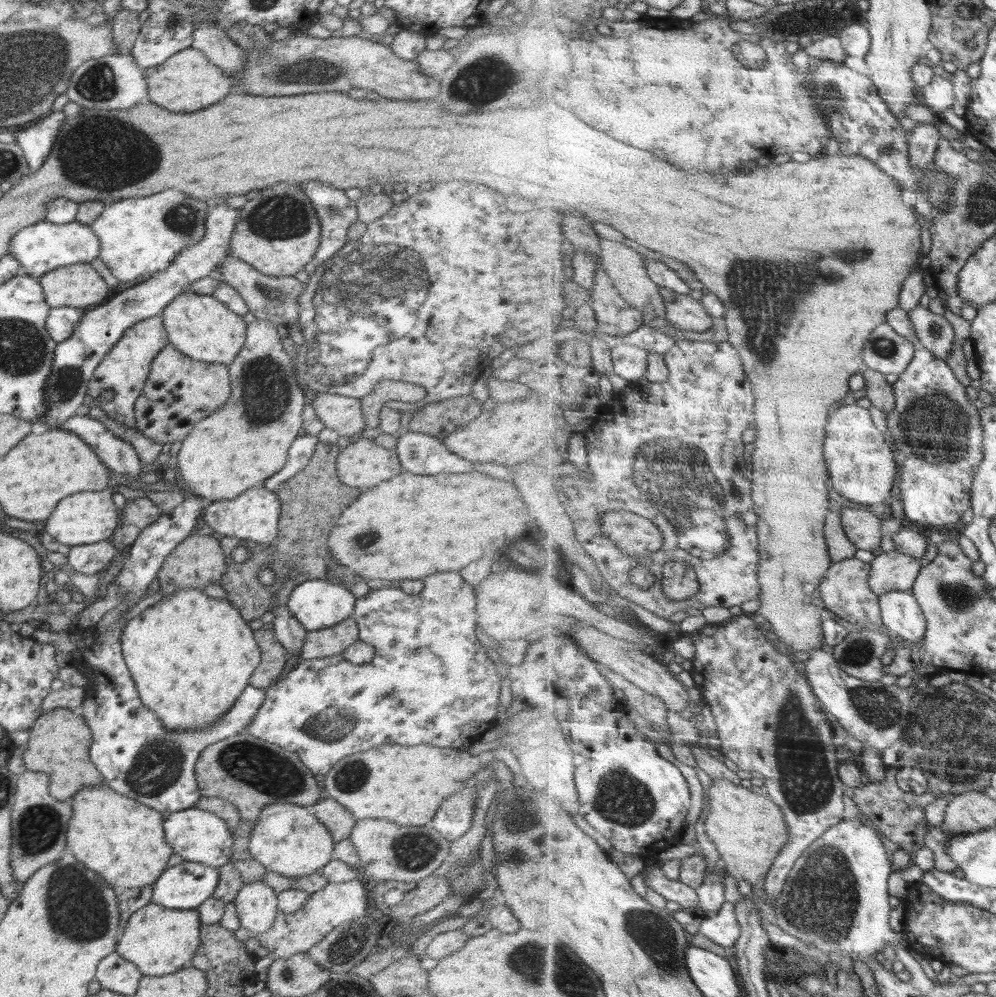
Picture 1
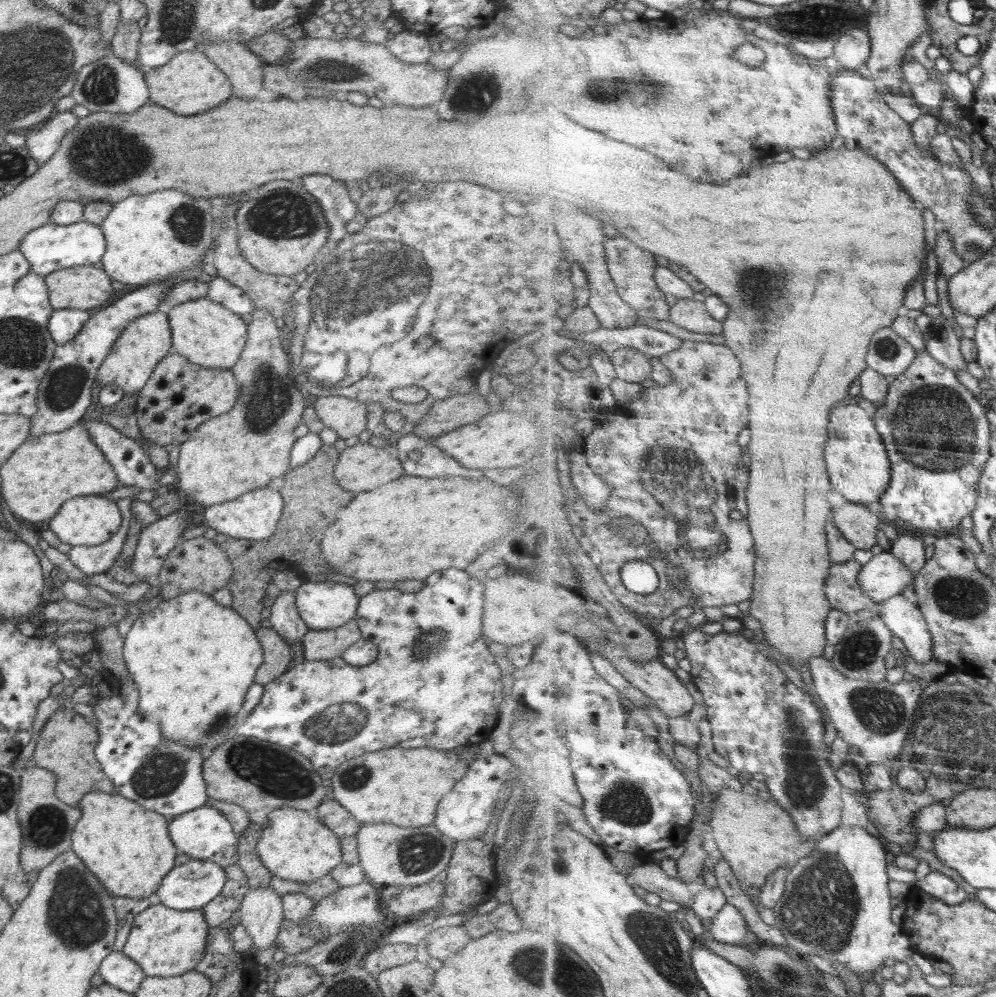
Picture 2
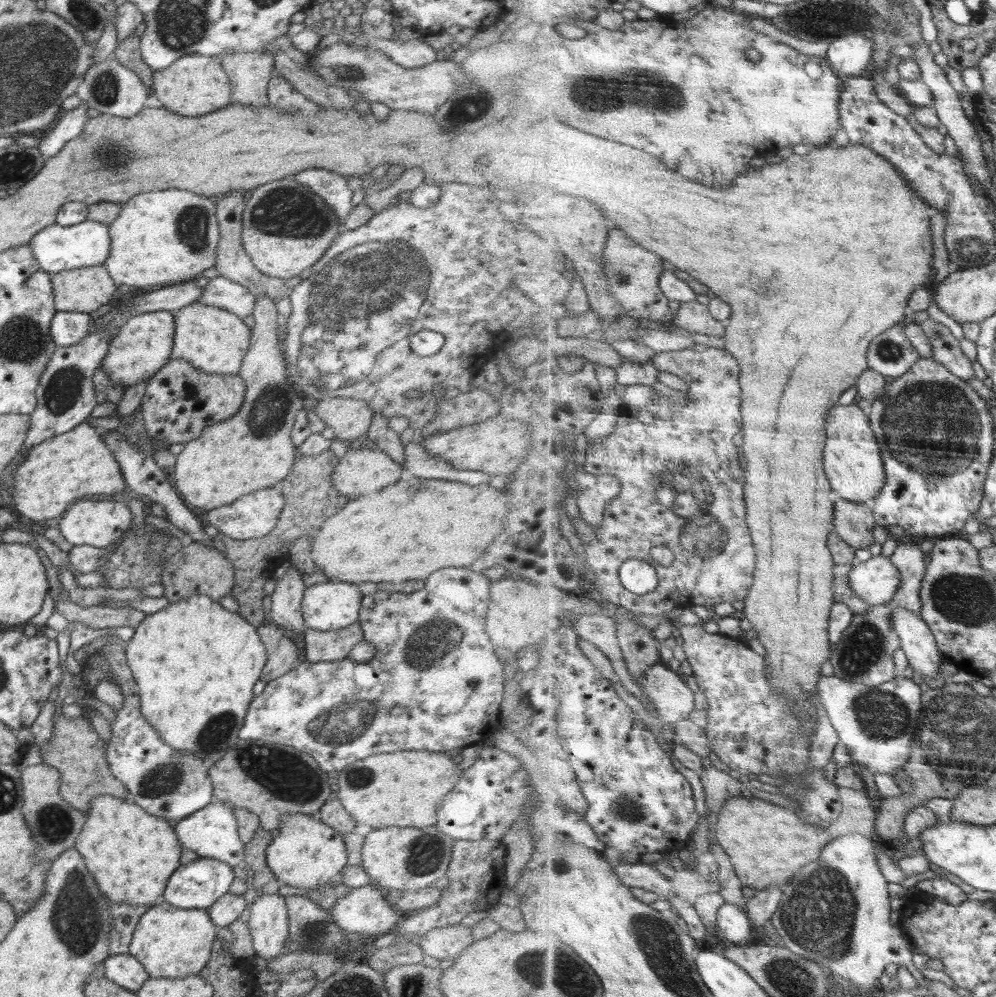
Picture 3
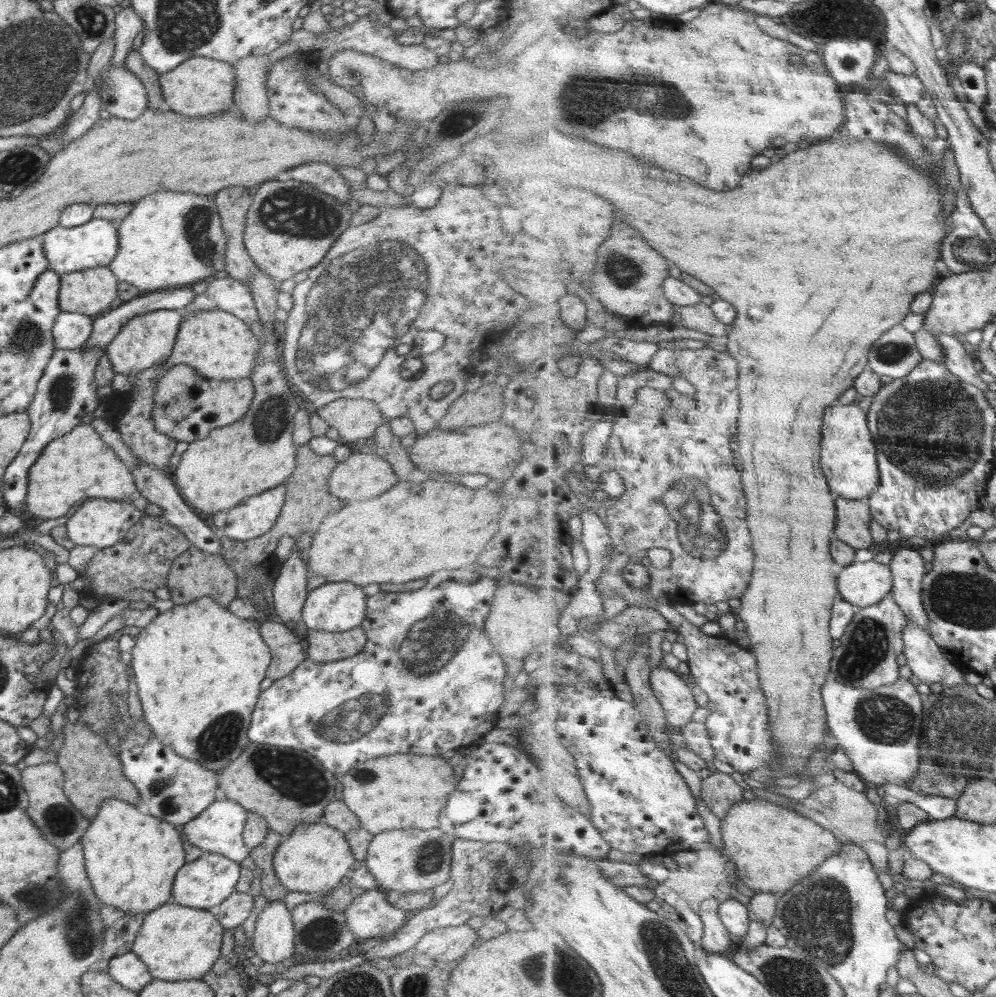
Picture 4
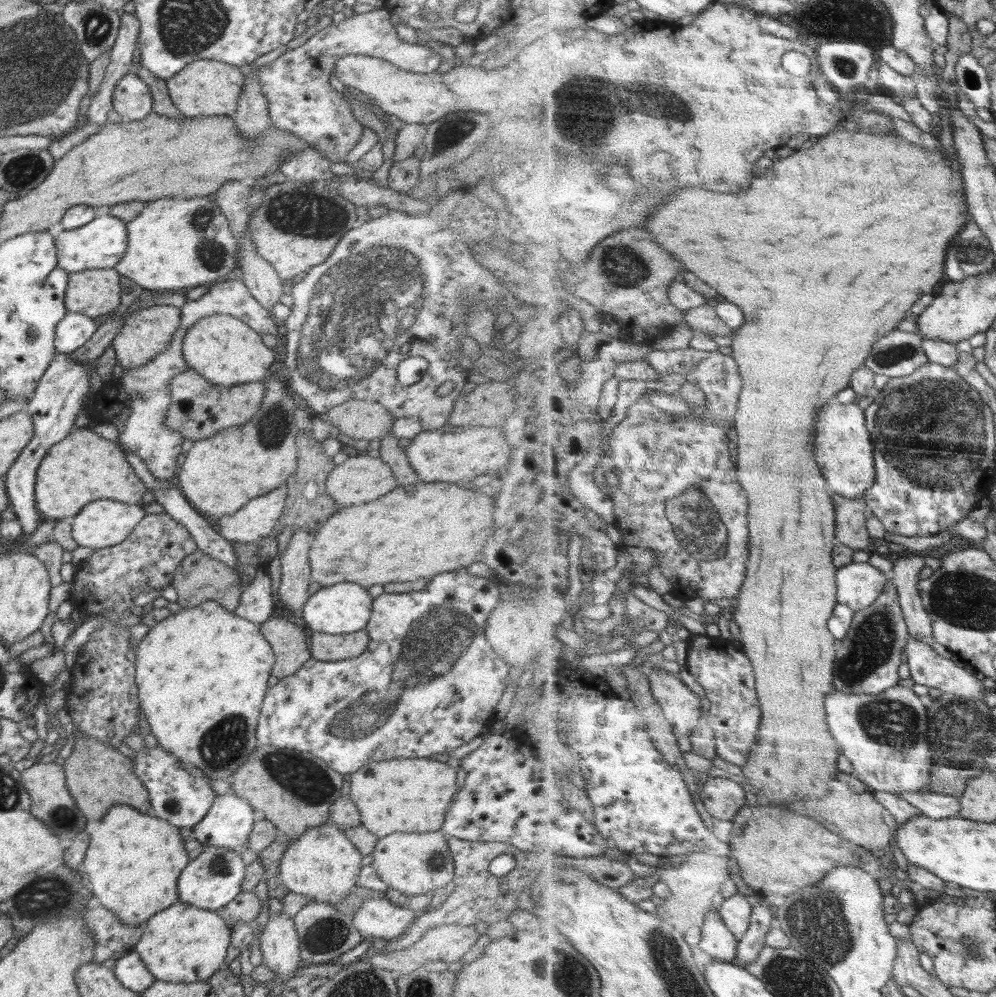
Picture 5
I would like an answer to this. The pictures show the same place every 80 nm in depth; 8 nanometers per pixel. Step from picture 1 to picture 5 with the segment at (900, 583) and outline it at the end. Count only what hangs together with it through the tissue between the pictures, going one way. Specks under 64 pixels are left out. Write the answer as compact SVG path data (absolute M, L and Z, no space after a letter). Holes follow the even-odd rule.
M871 561L853 562L839 569L839 602L851 606L857 612L869 609L885 593L890 575Z

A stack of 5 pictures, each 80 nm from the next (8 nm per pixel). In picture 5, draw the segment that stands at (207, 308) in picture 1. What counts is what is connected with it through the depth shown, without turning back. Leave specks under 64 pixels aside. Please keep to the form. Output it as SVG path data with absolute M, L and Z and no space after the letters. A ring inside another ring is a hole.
M227 314L205 316L187 328L182 343L184 361L191 370L218 386L238 386L248 382L264 382L276 354L264 345L261 336L239 318Z

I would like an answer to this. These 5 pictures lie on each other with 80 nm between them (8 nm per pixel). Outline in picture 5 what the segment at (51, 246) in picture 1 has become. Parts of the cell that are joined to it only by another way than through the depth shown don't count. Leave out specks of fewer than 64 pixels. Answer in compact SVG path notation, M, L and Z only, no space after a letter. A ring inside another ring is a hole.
M109 214L94 217L92 222L80 228L60 232L54 242L57 252L57 268L62 268L68 273L115 268L116 263L127 249L127 223Z

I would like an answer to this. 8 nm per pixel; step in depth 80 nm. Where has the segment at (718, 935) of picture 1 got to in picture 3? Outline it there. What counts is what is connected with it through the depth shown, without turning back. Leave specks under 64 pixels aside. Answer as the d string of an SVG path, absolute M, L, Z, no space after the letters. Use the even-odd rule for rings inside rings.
M727 903L720 910L719 934L732 944L745 944L752 942L753 924L749 913L742 907Z

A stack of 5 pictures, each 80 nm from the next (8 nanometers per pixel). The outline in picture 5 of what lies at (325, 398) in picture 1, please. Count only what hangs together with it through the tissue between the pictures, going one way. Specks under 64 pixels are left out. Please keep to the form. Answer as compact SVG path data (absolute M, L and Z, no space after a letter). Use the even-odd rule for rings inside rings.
M350 400L325 412L328 422L354 439L373 441L393 436L396 417L378 402Z

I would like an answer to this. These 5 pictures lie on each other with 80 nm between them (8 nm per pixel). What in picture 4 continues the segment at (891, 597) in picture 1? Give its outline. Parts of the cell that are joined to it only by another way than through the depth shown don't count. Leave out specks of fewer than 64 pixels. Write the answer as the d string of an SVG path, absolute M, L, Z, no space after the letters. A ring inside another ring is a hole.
M910 621L904 635L908 665L922 682L928 685L939 682L948 687L967 685L967 670L958 666L954 660L947 659L931 629Z

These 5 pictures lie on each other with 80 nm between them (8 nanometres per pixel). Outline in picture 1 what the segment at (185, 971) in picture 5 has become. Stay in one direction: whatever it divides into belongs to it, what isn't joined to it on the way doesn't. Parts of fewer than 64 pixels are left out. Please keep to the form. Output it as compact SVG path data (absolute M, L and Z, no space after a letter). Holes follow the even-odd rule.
M150 903L130 916L123 933L118 934L115 952L133 962L143 976L173 974L191 966L191 960L200 942L200 915L198 910L173 910Z

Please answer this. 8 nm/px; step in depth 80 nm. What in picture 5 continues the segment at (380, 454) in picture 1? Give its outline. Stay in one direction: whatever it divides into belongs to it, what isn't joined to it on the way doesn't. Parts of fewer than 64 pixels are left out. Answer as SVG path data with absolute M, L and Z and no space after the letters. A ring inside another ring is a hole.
M350 452L349 457L340 465L336 465L327 476L325 487L327 494L334 500L338 510L360 504L360 502L373 502L378 498L388 494L397 480L391 471L391 468L379 457L370 457L365 453Z

